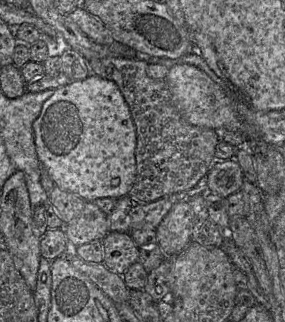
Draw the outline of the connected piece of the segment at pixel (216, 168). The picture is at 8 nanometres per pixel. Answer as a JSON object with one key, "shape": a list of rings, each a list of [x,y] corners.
{"shape":[[[234,158],[216,162],[207,173],[208,191],[223,198],[240,191],[244,182],[241,167]]]}

